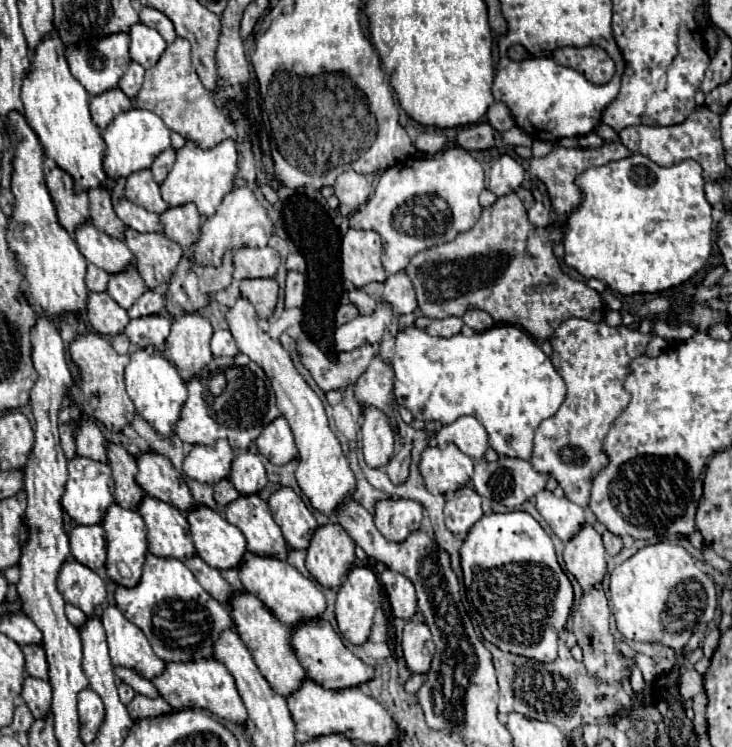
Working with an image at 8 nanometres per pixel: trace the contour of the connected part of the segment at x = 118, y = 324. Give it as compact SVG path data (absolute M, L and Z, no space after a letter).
M88 293L86 319L100 335L122 333L130 321L128 313L108 293Z

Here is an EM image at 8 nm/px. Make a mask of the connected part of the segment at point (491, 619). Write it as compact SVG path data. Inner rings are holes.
M486 513L470 529L462 549L464 585L484 619L484 639L498 649L550 663L558 655L558 633L566 627L574 605L572 583L564 575L550 535L524 513Z

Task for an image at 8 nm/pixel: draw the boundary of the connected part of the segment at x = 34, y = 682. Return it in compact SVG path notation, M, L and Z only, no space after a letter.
M26 677L22 683L22 699L26 701L28 709L32 711L32 715L38 717L46 717L50 711L50 683L44 679L36 679L36 677Z

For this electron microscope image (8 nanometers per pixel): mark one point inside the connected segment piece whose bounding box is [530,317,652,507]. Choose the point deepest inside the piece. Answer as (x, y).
(594, 359)

